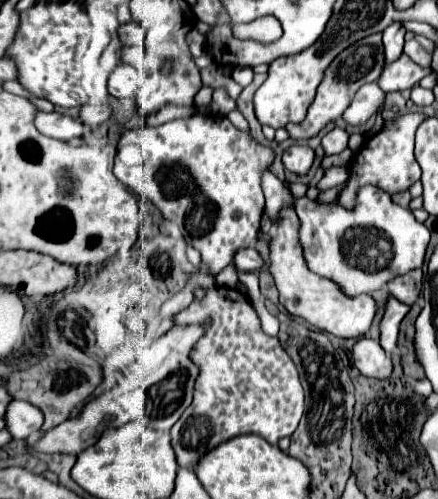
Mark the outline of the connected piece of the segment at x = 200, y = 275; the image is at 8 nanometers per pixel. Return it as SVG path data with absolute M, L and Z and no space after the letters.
M214 114L190 116L184 120L166 122L158 128L144 126L122 134L114 164L114 176L140 196L148 198L162 212L166 220L178 224L178 228L184 234L184 240L202 254L202 266L190 274L186 288L182 288L162 304L160 314L164 318L184 310L194 300L194 292L198 288L216 286L218 272L232 262L230 258L234 256L234 252L238 248L246 248L256 242L260 230L260 216L264 212L260 172L268 170L272 160L274 152L268 146L254 142L250 134L240 132L226 116L214 116Z

